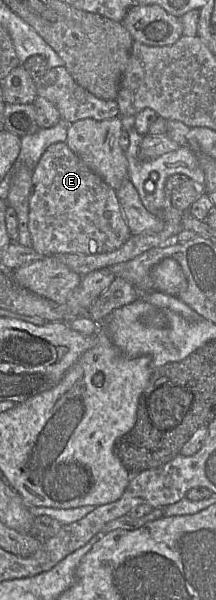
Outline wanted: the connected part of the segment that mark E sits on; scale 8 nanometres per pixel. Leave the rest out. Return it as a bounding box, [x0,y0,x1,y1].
[28,142,131,257]

